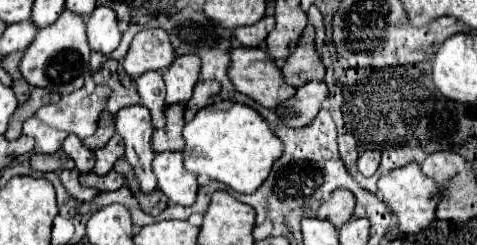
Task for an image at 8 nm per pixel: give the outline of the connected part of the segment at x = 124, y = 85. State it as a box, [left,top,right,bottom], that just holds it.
[92,60,138,114]

